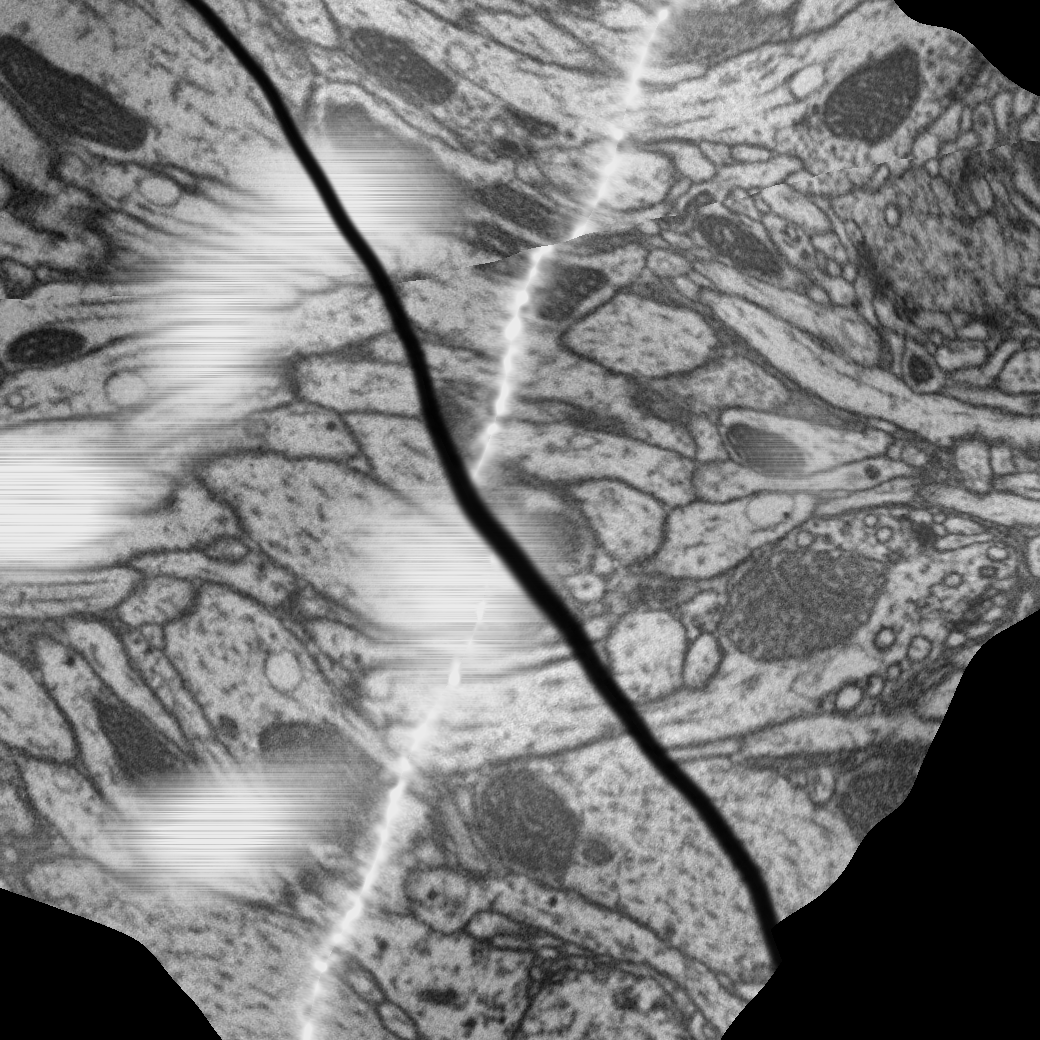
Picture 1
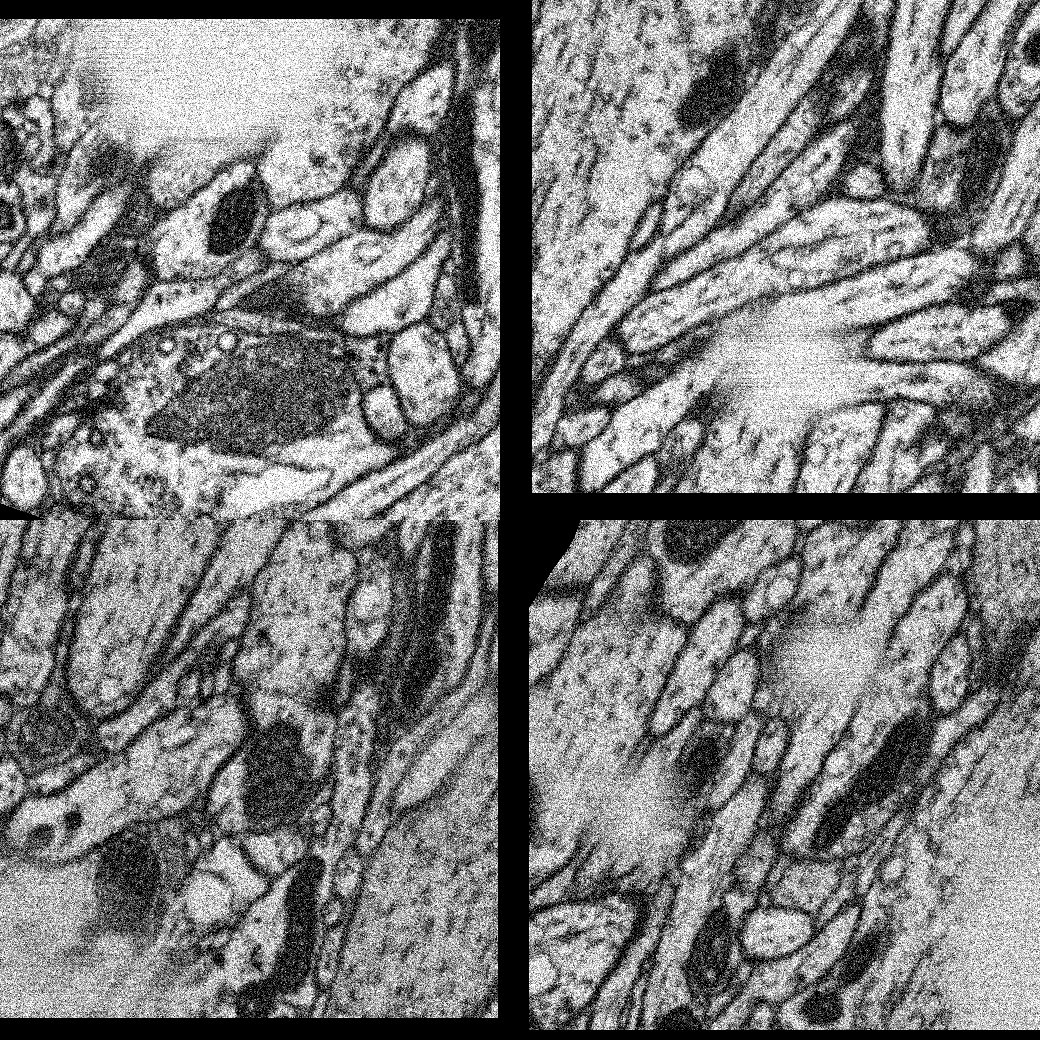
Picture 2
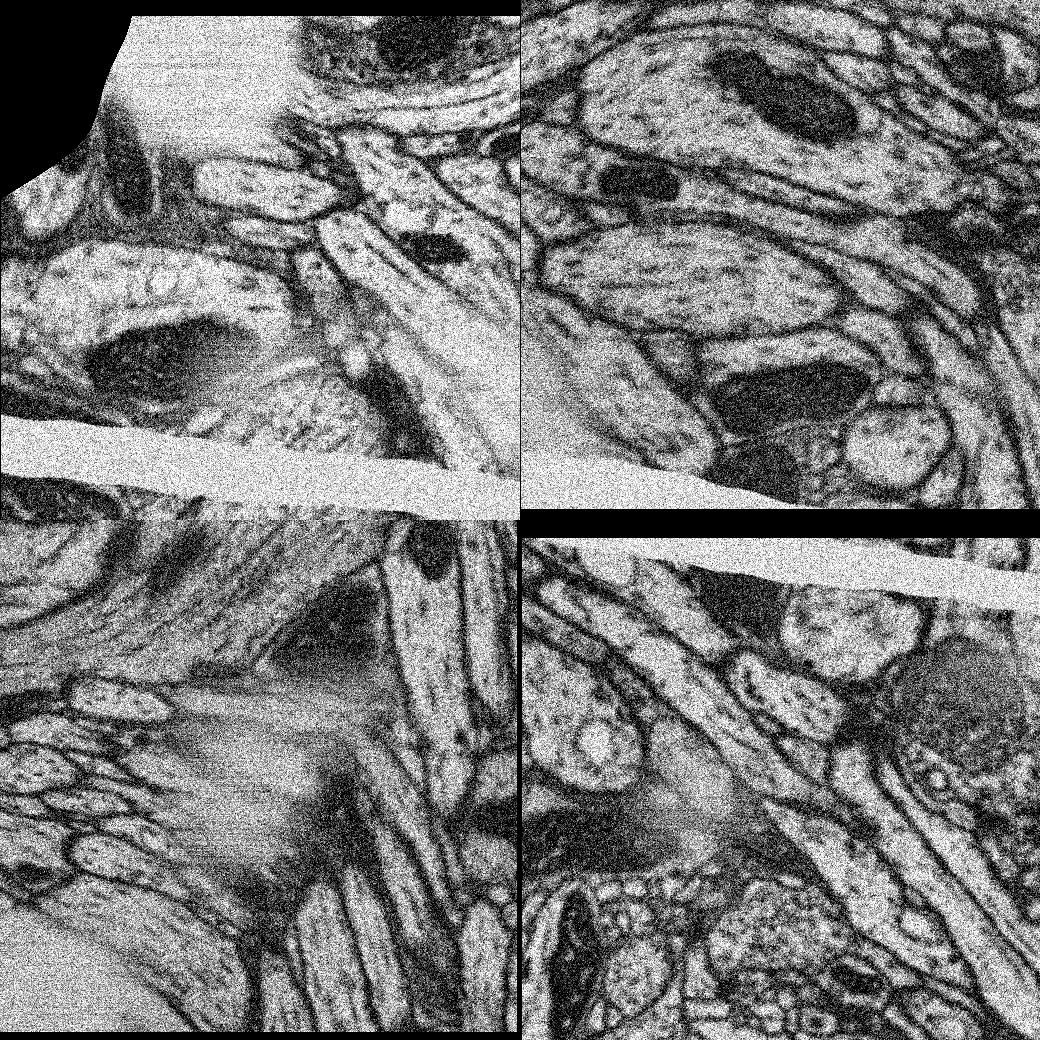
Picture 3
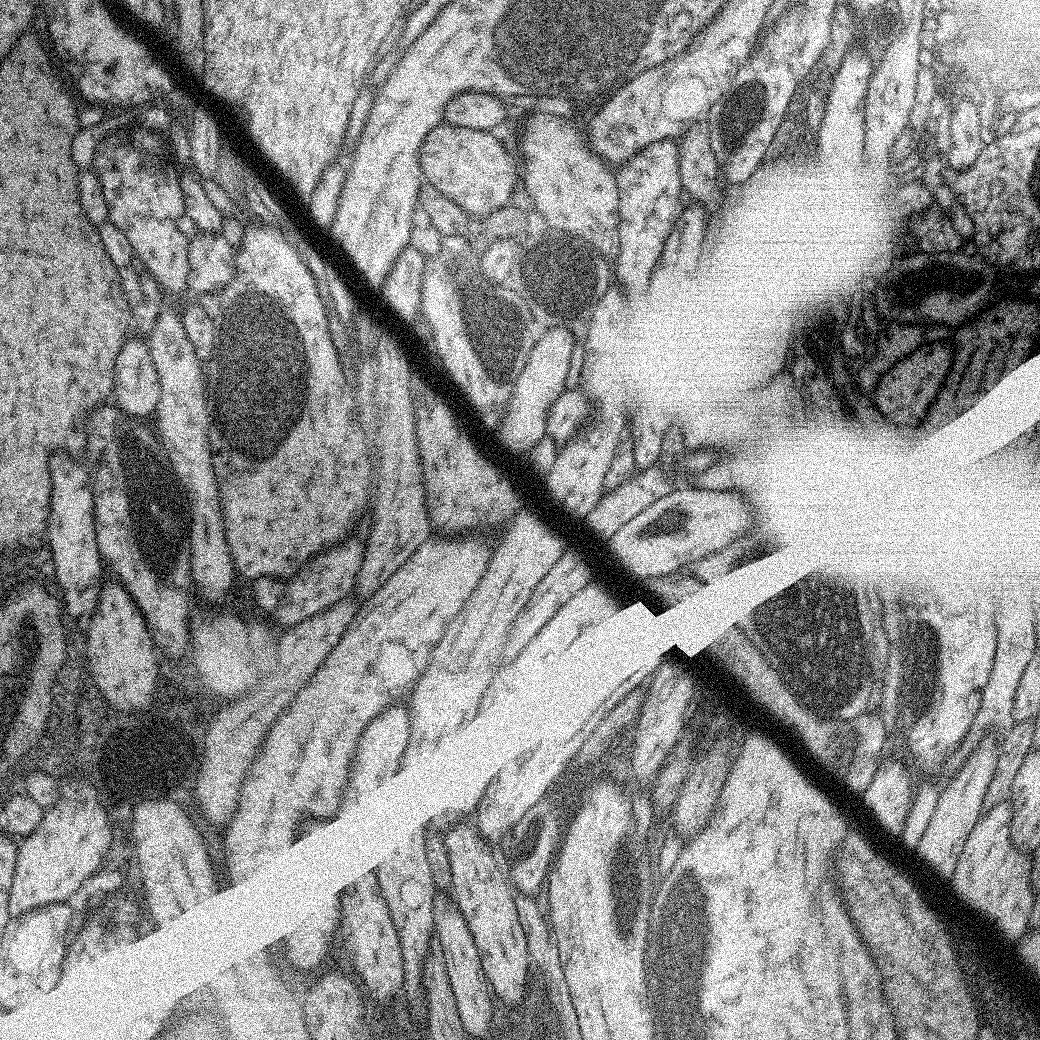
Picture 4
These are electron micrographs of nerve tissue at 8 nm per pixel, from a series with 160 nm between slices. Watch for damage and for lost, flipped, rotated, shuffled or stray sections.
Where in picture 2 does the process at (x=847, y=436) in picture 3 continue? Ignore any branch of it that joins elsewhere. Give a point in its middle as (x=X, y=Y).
(x=427, y=381)

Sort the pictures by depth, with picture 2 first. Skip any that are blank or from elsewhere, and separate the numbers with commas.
2, 1, 4, 3

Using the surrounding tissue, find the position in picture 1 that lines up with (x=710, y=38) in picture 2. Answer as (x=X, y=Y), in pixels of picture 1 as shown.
(x=56, y=71)

